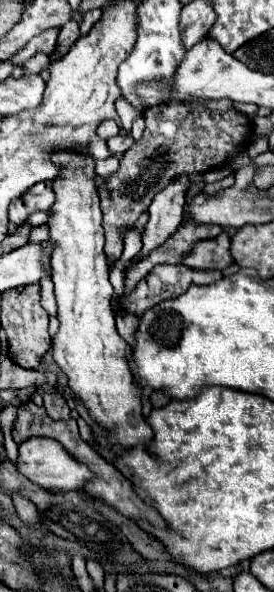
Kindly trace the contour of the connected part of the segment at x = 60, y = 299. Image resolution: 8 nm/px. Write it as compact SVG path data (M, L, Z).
M53 152L53 164L61 168L53 180L57 200L49 210L49 240L53 240L53 284L59 332L53 338L53 360L67 374L71 392L89 408L95 422L109 428L113 438L123 446L149 444L153 440L151 426L141 414L139 390L133 384L129 364L125 360L127 342L115 330L111 314L113 286L109 282L107 256L103 252L105 236L101 226L101 210L95 184L95 162L89 152Z

